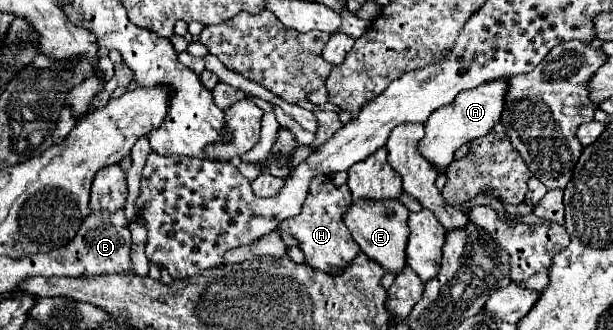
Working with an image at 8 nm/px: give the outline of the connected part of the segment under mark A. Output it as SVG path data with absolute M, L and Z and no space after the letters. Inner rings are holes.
M508 78L490 80L486 84L480 84L478 88L460 92L452 104L432 112L432 116L424 124L426 136L420 140L422 156L428 162L432 162L434 166L448 166L454 160L454 152L460 146L480 138L480 136L486 136L496 126L496 122L500 120L500 114L504 110L506 92L508 92Z

